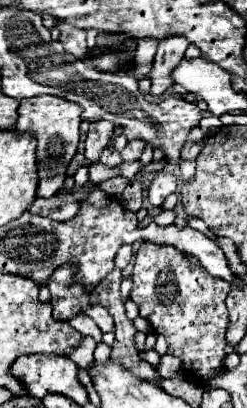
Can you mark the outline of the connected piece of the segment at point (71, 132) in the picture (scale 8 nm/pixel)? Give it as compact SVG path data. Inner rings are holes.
M36 95L20 101L18 107L18 123L16 129L22 133L32 133L38 139L38 175L40 175L40 185L38 185L38 197L52 197L58 193L66 179L66 167L72 161L76 149L78 149L78 127L80 127L80 113L82 107L78 103L72 103L64 97L56 95Z

